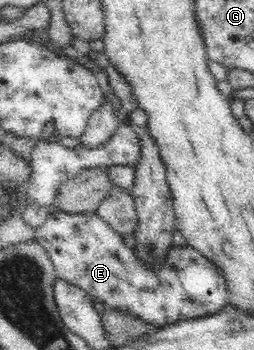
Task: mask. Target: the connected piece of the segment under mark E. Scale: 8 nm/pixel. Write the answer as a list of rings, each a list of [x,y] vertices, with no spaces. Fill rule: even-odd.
[[[55,210],[35,229],[35,240],[47,250],[57,277],[85,291],[93,301],[101,301],[161,328],[179,320],[201,318],[229,305],[229,289],[221,270],[192,246],[173,246],[164,268],[153,275],[139,265],[134,249],[129,249],[97,213],[70,214]]]

